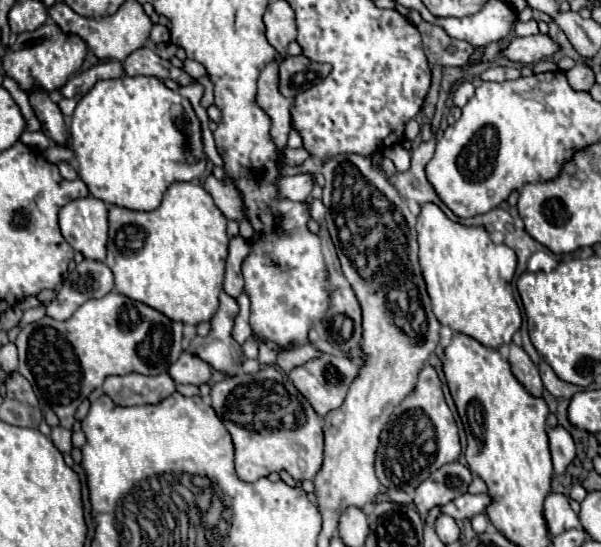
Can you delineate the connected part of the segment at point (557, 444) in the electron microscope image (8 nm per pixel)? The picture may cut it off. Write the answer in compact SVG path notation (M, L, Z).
M560 425L554 429L548 429L548 439L550 439L554 475L562 475L566 471L566 467L572 463L572 459L576 457L576 445L574 445L570 433Z

